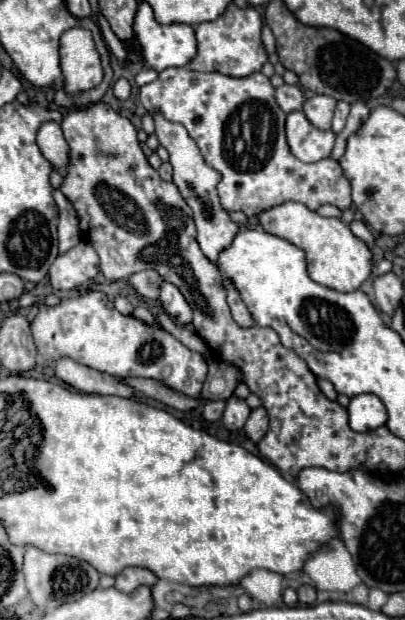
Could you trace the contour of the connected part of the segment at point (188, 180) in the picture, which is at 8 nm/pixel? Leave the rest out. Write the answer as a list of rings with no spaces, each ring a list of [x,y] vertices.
[[[153,111],[153,121],[155,121],[155,135],[159,139],[159,145],[163,145],[169,151],[169,163],[173,167],[173,183],[177,185],[181,197],[187,201],[187,205],[193,211],[193,221],[197,225],[197,243],[203,251],[203,255],[211,261],[217,263],[219,253],[227,249],[233,241],[233,237],[239,233],[239,225],[231,221],[229,213],[221,207],[219,195],[217,195],[217,183],[221,181],[219,171],[209,167],[197,147],[197,143],[189,137],[187,129],[181,123],[167,121],[159,111]]]

